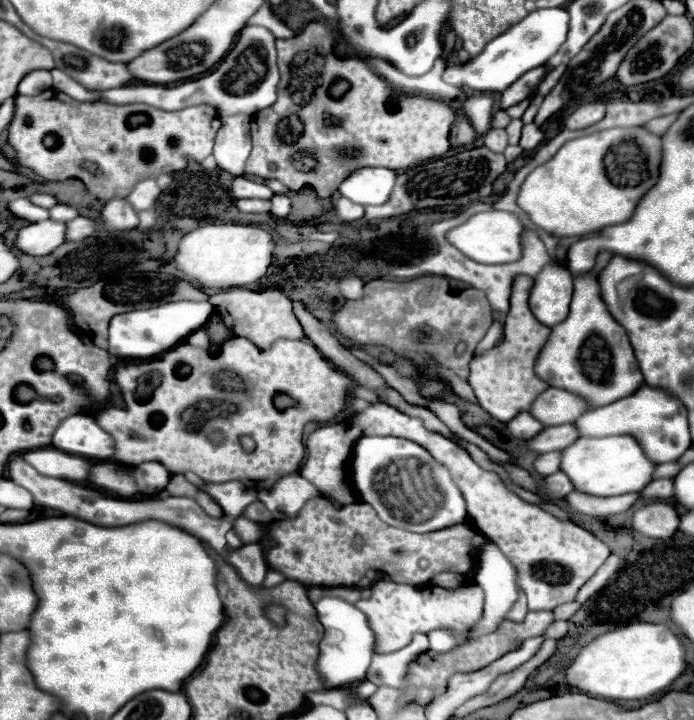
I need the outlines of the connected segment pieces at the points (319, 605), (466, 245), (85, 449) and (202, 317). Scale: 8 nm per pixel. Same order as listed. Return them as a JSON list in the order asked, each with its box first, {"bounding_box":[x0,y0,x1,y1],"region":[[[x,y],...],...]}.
[{"bounding_box":[314,596,376,688],"region":[[[322,596],[314,604],[314,608],[318,612],[318,620],[324,626],[324,638],[320,642],[320,658],[316,666],[324,684],[328,688],[340,688],[364,680],[376,646],[376,636],[368,626],[366,614],[338,596]]]},{"bounding_box":[448,210,524,264],"region":[[[488,210],[488,212],[474,214],[470,220],[450,230],[448,242],[452,242],[460,252],[464,252],[468,258],[476,262],[506,264],[522,256],[522,232],[524,232],[524,224],[516,214],[502,212],[502,210]]]},{"bounding_box":[52,414,114,460],"region":[[[78,414],[66,418],[54,432],[52,444],[64,452],[86,456],[88,460],[110,460],[114,454],[112,436],[98,426],[98,422],[88,414]]]},{"bounding_box":[108,302,214,360],"region":[[[170,302],[150,310],[134,310],[118,314],[110,322],[108,352],[116,360],[150,360],[162,352],[174,348],[178,340],[188,338],[192,332],[202,328],[212,316],[214,306],[208,302]]]}]

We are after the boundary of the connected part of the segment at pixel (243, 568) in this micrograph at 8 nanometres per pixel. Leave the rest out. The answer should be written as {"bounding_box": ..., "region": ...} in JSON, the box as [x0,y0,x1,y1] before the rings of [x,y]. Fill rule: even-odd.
{"bounding_box":[226,544,268,588],"region":[[[246,544],[234,552],[226,554],[230,560],[230,564],[238,570],[238,574],[252,586],[260,588],[262,580],[266,576],[268,564],[264,558],[264,550],[260,544]]]}

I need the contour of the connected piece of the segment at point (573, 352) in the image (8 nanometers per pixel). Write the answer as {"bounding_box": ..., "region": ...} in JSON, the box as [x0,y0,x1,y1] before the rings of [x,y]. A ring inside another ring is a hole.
{"bounding_box":[536,272,644,408],"region":[[[584,272],[574,276],[570,314],[562,324],[552,328],[550,340],[536,362],[536,374],[556,388],[564,388],[586,398],[590,408],[626,398],[644,382],[626,330],[610,316],[594,274]]]}

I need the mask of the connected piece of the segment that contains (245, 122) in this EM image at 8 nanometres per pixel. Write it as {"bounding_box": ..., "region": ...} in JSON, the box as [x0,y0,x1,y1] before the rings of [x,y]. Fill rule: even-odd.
{"bounding_box":[214,116,250,176],"region":[[[226,116],[216,136],[214,158],[218,168],[232,176],[244,174],[244,164],[250,154],[250,118],[248,116]]]}

